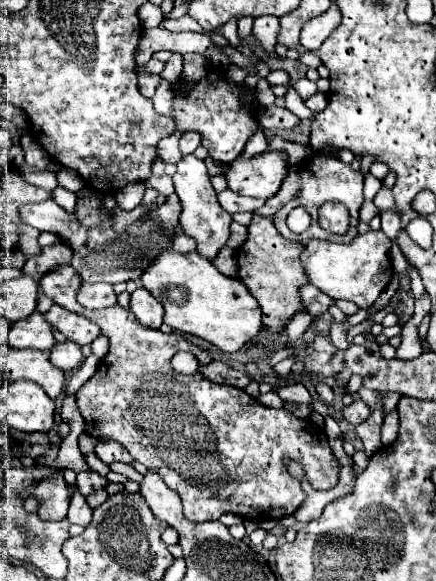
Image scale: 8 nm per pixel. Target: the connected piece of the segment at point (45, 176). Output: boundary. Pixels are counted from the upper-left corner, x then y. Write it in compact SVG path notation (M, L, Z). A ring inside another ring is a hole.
M23 163L23 165L19 167L19 171L21 171L21 175L25 177L27 183L37 185L37 187L41 187L41 189L53 191L53 189L59 185L59 183L57 183L57 177L55 177L53 171L35 171L35 169L29 167L27 163Z

